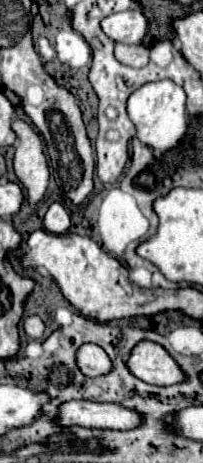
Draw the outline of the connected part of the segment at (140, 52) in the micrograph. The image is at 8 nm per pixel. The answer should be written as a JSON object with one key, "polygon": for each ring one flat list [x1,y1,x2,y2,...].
{"polygon":[[115,44,115,58,131,68,143,68,149,64,149,50,143,44]]}

